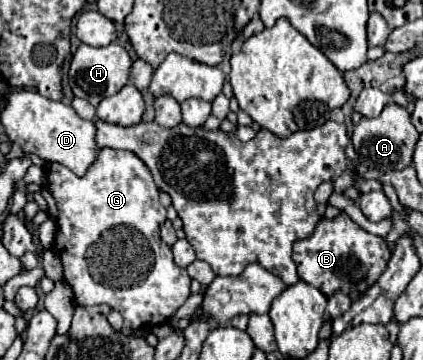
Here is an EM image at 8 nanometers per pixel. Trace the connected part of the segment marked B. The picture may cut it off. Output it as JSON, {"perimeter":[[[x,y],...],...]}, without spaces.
{"perimeter":[[[345,211],[333,219],[323,217],[309,237],[293,243],[293,261],[297,263],[299,279],[317,287],[325,297],[343,291],[351,297],[351,301],[357,301],[379,281],[391,255],[393,253],[385,239],[363,231]]]}

